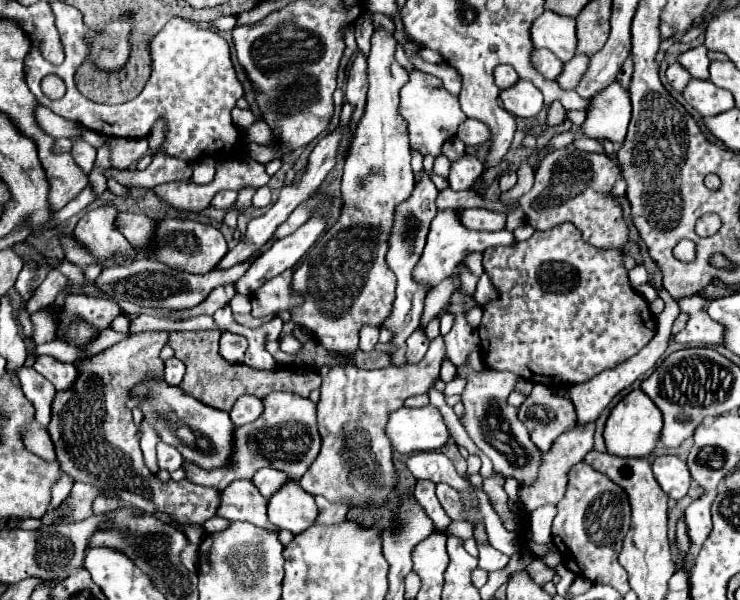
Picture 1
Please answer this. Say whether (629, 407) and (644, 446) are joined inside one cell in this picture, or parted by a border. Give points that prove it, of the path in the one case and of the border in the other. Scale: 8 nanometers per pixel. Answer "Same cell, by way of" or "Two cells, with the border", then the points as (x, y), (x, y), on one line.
Same cell, by way of (639, 439)

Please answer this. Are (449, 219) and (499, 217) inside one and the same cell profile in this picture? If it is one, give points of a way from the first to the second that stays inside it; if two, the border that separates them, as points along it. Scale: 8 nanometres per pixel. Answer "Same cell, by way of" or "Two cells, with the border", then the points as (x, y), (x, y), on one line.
Two cells, with the border (462, 209), (462, 212), (460, 213), (460, 221), (464, 224), (464, 227), (470, 228), (471, 230), (491, 232), (496, 232), (505, 229)

